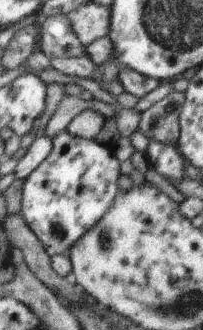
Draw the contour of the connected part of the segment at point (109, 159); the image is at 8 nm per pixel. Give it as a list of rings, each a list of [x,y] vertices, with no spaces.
[[[61,130],[49,143],[49,155],[24,179],[18,213],[52,256],[73,247],[124,190],[119,185],[123,161],[115,157],[115,141],[85,140]]]

